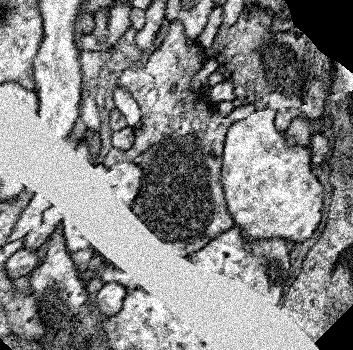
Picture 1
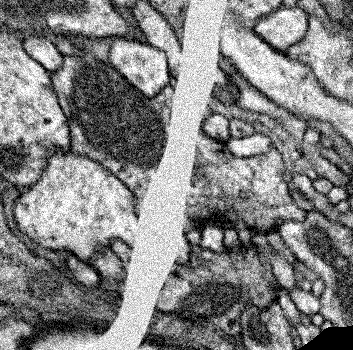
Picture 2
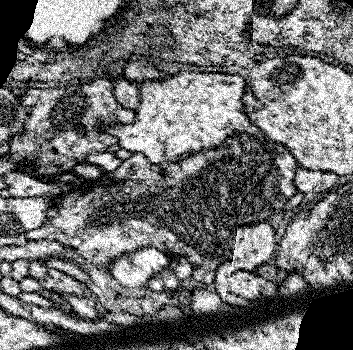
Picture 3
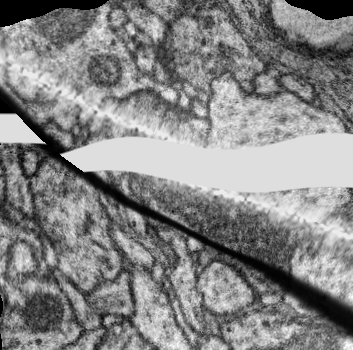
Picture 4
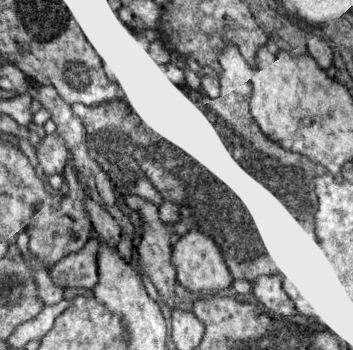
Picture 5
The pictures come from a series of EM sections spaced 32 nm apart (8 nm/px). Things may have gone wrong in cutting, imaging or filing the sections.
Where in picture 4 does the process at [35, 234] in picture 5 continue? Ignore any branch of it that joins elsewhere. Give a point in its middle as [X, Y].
[75, 221]

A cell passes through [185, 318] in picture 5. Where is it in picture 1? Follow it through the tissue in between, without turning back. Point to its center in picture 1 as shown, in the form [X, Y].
[23, 262]

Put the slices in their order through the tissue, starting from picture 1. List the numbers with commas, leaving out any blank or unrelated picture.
1, 2, 3, 4, 5

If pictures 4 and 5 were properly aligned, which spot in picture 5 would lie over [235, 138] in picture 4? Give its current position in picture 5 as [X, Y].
[273, 107]

